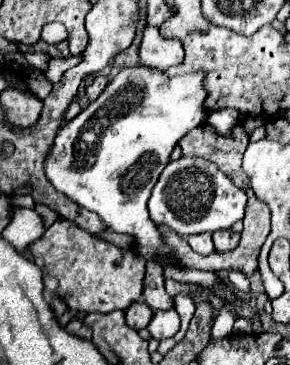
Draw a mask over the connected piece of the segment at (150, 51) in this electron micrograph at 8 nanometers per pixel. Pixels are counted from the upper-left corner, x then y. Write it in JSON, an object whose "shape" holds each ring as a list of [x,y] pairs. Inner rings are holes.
{"shape":[[[146,27],[142,45],[140,45],[140,61],[154,69],[168,69],[172,65],[182,63],[184,49],[176,39],[160,37],[158,27]]]}

